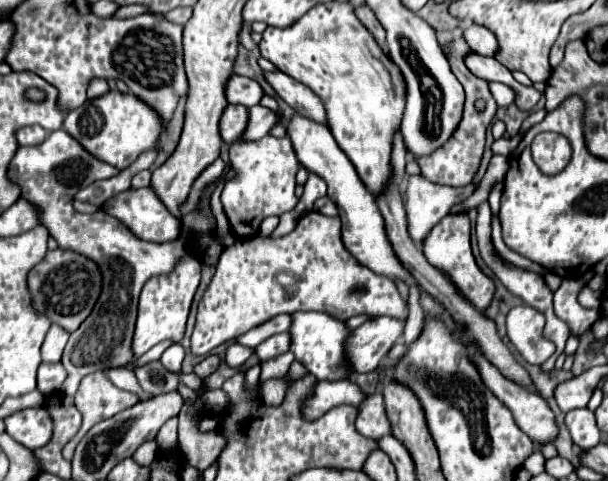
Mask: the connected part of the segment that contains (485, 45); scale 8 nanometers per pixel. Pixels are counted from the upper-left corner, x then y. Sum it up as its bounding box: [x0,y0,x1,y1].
[462,21,498,57]

